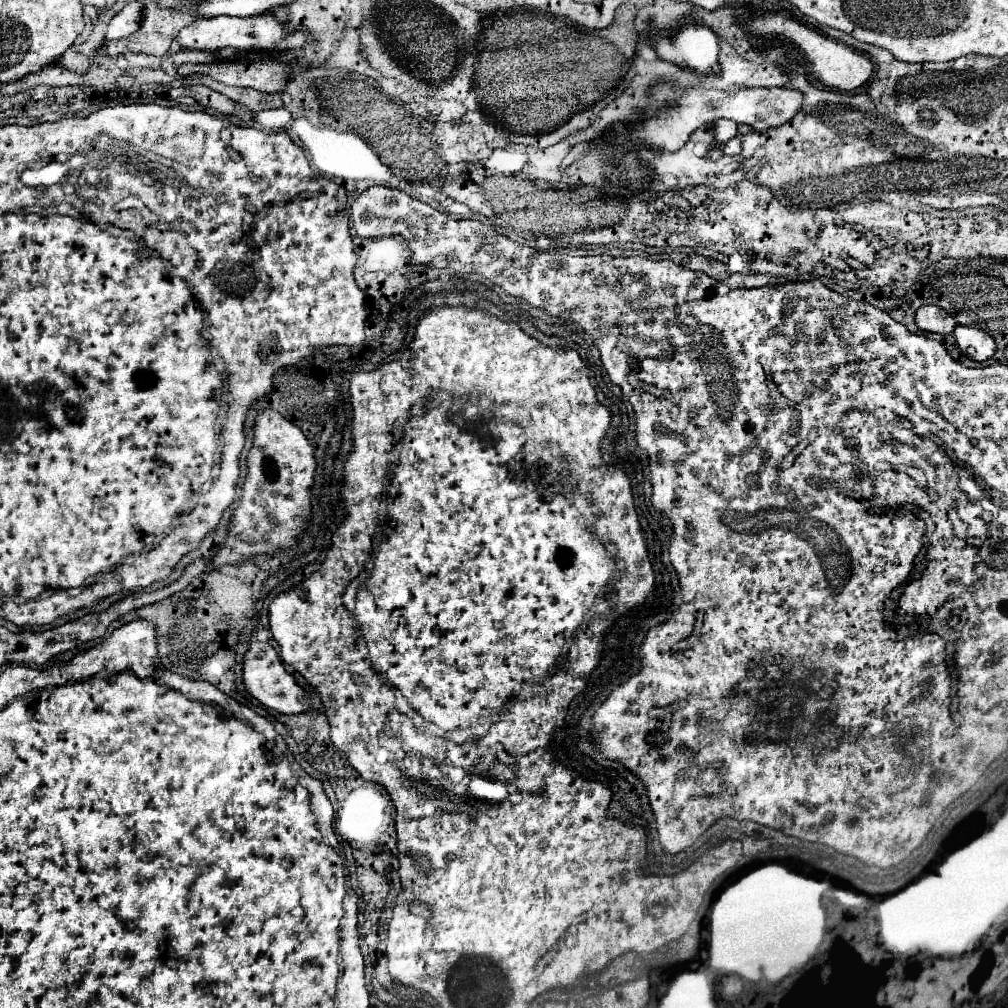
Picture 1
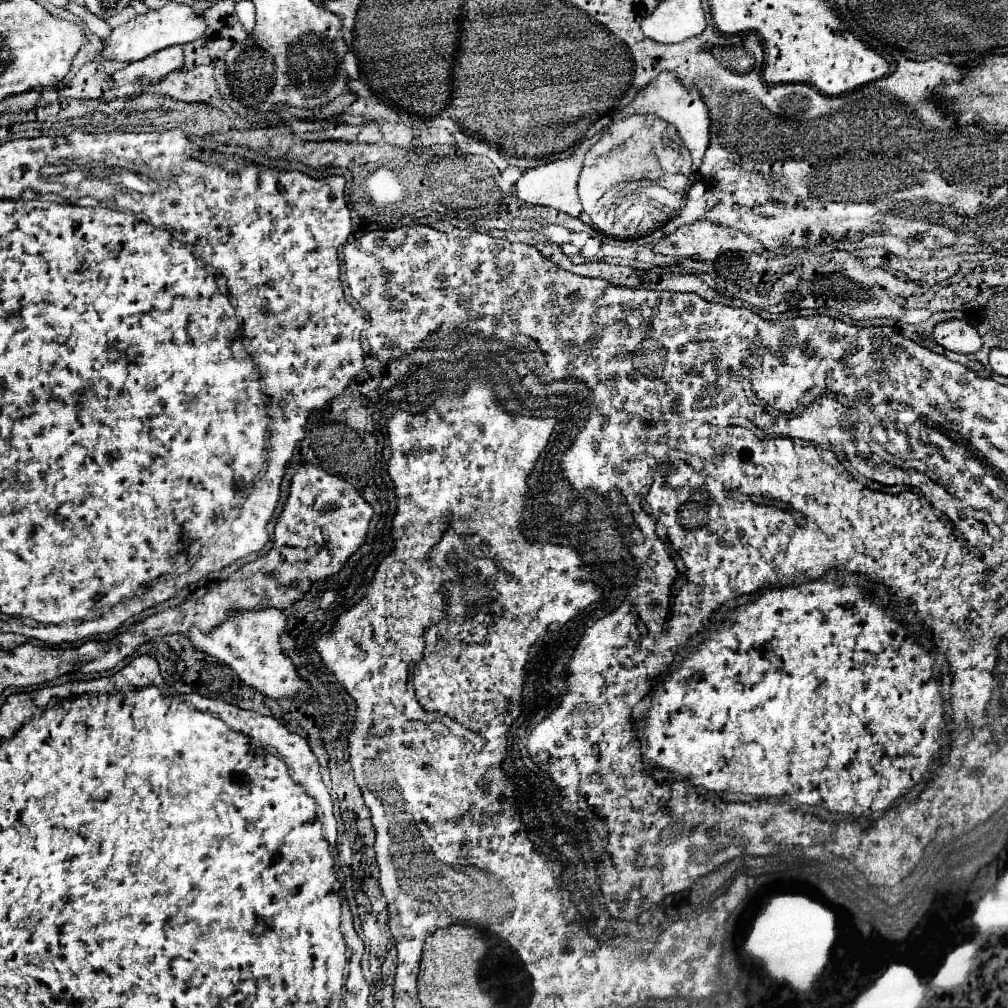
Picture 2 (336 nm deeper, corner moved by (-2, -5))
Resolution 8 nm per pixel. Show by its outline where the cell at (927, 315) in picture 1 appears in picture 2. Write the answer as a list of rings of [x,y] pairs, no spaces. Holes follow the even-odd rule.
[[[946,320],[934,326],[932,332],[934,340],[950,350],[950,352],[960,352],[960,354],[972,354],[980,350],[982,338],[978,336],[976,328],[970,326],[966,320]]]

